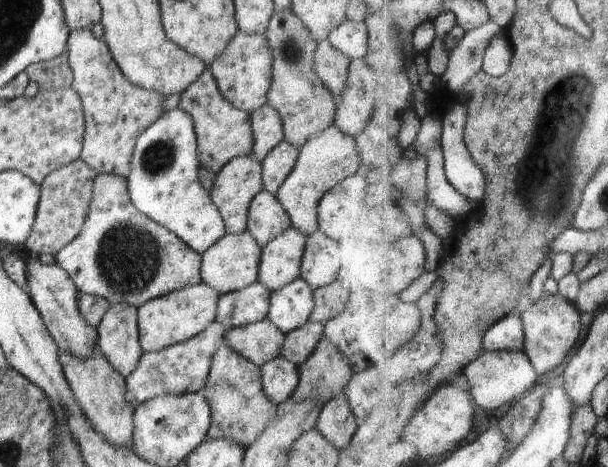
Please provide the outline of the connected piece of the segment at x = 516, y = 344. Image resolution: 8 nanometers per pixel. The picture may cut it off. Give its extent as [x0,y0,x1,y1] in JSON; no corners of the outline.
[485,313,526,351]

